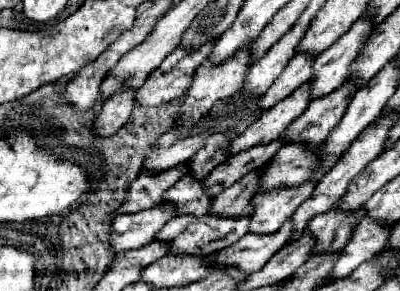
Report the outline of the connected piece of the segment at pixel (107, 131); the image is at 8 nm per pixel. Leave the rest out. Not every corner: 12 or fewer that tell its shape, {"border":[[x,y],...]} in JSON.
{"border":[[135,90],[109,98],[93,122],[93,132],[109,138],[135,106]]}

